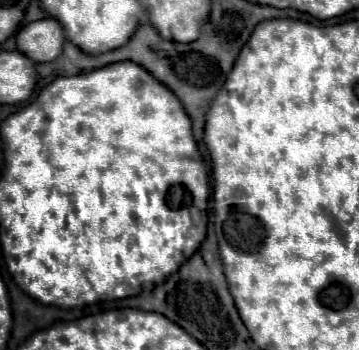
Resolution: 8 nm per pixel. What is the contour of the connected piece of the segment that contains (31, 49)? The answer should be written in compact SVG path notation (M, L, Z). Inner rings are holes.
M43 18L37 22L29 22L17 34L17 50L27 54L35 62L51 62L55 60L65 42L65 32L55 18Z

